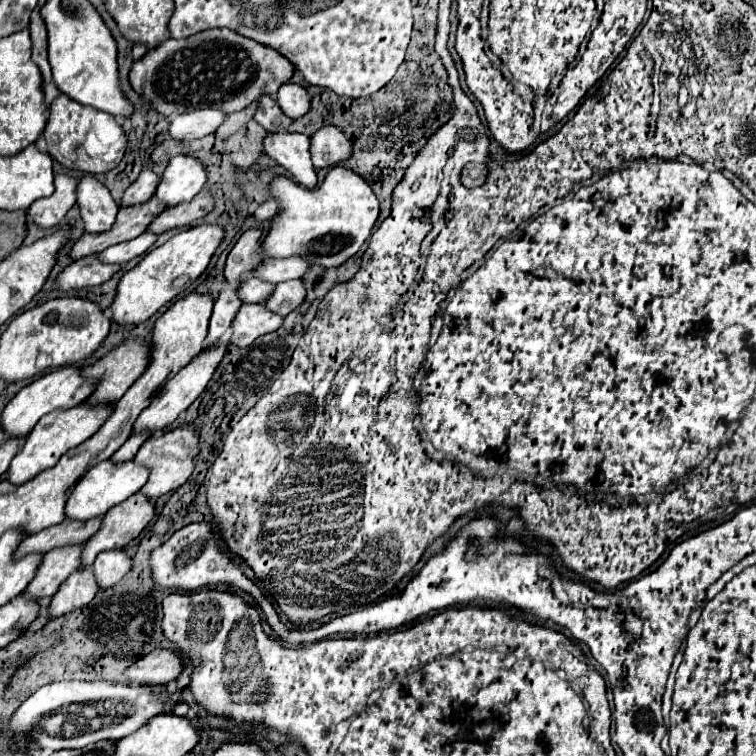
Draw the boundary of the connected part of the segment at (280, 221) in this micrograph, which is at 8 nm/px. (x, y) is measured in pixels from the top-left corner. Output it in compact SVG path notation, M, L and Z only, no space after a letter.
M339 165L327 173L325 181L319 185L319 189L307 189L307 187L297 185L295 181L291 181L285 175L277 175L269 183L269 195L271 195L271 199L275 199L281 205L281 211L271 221L271 229L269 229L267 237L263 239L263 253L273 259L303 257L311 267L319 265L319 267L329 269L329 267L337 267L343 261L347 261L349 257L353 257L361 249L361 245L369 239L373 225L377 221L377 215L379 215L379 201L377 201L373 189L367 185L367 181L361 175L357 175L355 171L339 167Z

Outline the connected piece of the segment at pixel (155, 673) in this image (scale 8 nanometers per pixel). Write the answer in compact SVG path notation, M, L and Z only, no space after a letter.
M153 649L131 667L123 671L127 683L131 685L157 685L171 683L181 673L181 655L167 649Z

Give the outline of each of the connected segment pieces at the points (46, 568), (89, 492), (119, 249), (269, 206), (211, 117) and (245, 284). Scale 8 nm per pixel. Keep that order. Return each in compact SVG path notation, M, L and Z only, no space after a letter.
M71 545L67 549L53 549L51 553L45 553L41 565L35 571L35 577L31 579L31 585L27 585L23 595L31 599L53 597L59 585L79 569L81 547L83 545Z
M101 461L93 469L85 473L85 477L75 485L71 491L67 503L65 503L65 517L67 519L77 519L77 521L89 521L95 517L101 517L111 509L113 505L125 501L133 493L137 493L149 477L149 471L145 467L133 465L133 461L127 463L111 463L111 461Z
M141 233L139 237L131 239L131 241L123 241L123 243L117 243L117 245L111 245L109 249L101 251L97 257L101 263L127 263L139 255L143 255L153 243L155 243L157 235L153 233Z
M269 199L269 201L265 201L263 205L257 207L257 211L253 213L253 217L255 217L257 221L265 221L265 219L271 219L277 211L279 211L279 205Z
M199 109L193 113L175 115L169 123L169 135L177 141L193 141L213 133L223 123L223 113L217 109Z
M249 275L249 277L245 277L245 279L239 283L239 287L237 287L237 297L239 297L243 303L263 303L263 301L269 297L271 289L273 289L271 285L267 285L267 283L263 283L263 281L259 281L257 277Z

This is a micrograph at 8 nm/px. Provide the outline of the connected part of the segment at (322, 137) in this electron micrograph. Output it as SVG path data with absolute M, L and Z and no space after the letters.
M325 125L311 137L311 159L317 169L321 167L333 167L341 159L347 159L351 155L351 143L345 139L345 135L333 127Z

